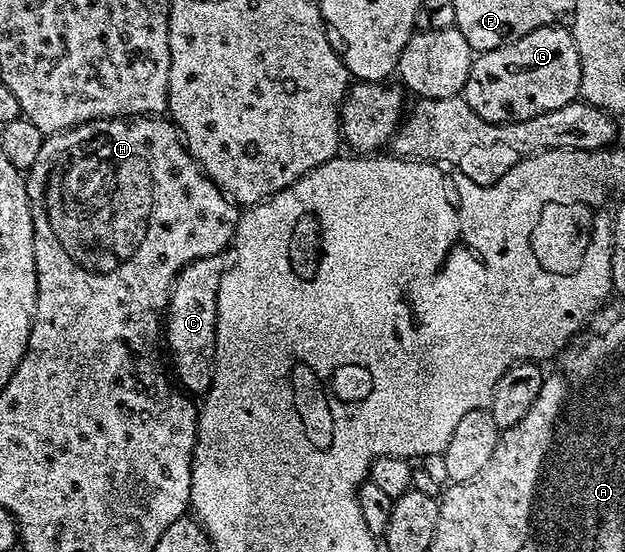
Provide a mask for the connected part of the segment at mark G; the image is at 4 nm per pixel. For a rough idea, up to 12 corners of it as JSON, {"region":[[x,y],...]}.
{"region":[[566,26],[474,57],[464,99],[523,120],[579,99]]}

